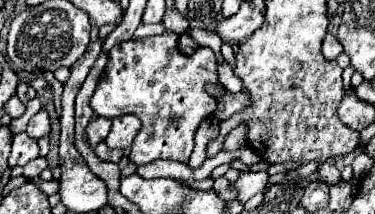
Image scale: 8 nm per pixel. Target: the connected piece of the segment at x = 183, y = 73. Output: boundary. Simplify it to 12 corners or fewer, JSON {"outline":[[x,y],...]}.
{"outline":[[178,34],[122,42],[90,98],[136,114],[128,156],[188,162],[218,108],[214,52]]}

